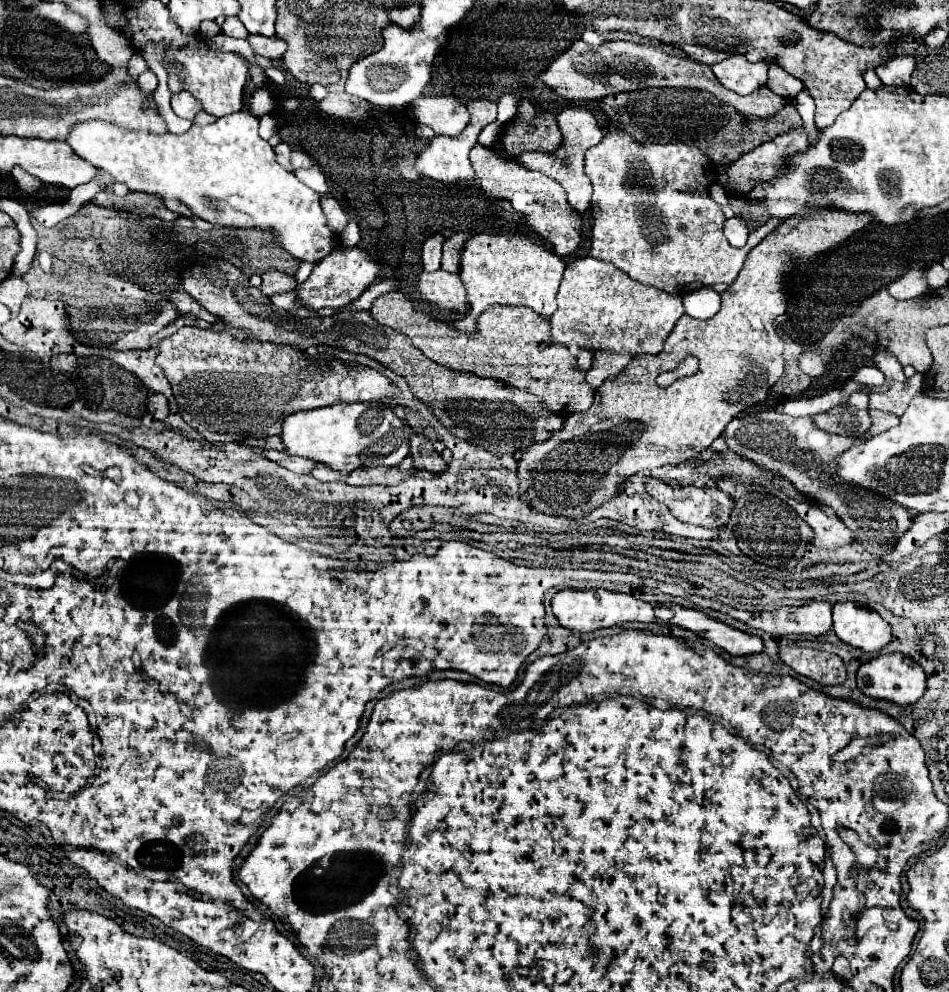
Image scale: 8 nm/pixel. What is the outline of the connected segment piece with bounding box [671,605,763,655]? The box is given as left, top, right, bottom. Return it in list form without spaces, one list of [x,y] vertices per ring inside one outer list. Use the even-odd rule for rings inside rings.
[[[673,605],[673,613],[675,613],[671,619],[673,625],[693,631],[695,635],[715,643],[717,647],[721,647],[729,655],[751,655],[751,653],[763,651],[763,641],[757,635],[737,631],[721,621],[707,617],[701,611]]]

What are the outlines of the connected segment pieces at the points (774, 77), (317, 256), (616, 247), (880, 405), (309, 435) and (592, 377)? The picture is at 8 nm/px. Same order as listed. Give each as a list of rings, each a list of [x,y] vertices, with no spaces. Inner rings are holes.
[[[775,63],[769,65],[769,79],[767,79],[767,87],[787,99],[793,99],[799,91],[803,91],[803,85],[797,77],[789,75],[787,71],[783,71],[781,67],[777,67]]]
[[[247,111],[225,115],[211,125],[191,125],[191,129],[181,135],[153,135],[151,131],[123,129],[103,119],[87,119],[73,123],[65,141],[81,159],[109,173],[115,183],[127,185],[129,191],[149,193],[159,199],[177,199],[187,205],[195,217],[213,223],[215,227],[269,231],[275,243],[291,257],[307,263],[319,263],[341,245],[339,235],[327,225],[327,217],[319,205],[319,193],[305,187],[291,171],[277,163],[273,147],[259,137],[257,129],[259,119]]]
[[[609,131],[599,145],[587,149],[585,153],[585,173],[593,175],[591,215],[595,223],[591,231],[591,255],[595,259],[605,259],[613,263],[631,279],[667,293],[681,295],[717,283],[731,285],[739,275],[747,253],[782,221],[769,219],[749,234],[745,247],[733,249],[723,235],[723,209],[709,197],[709,187],[717,179],[715,163],[707,159],[701,149],[685,143],[637,143],[629,137],[631,135],[623,131]]]
[[[917,373],[909,379],[905,379],[905,383],[893,383],[893,387],[885,393],[871,393],[869,409],[903,415],[913,399],[913,395],[921,393],[921,383],[923,383],[923,375]]]
[[[337,403],[331,407],[297,411],[283,421],[285,453],[313,459],[343,475],[359,467],[393,467],[409,455],[411,429],[397,419],[391,407],[377,403]]]
[[[599,351],[593,359],[593,367],[587,371],[587,383],[591,383],[591,387],[599,387],[603,383],[605,377],[613,377],[619,375],[627,363],[631,361],[629,355],[617,355],[617,353],[607,353],[607,351]]]

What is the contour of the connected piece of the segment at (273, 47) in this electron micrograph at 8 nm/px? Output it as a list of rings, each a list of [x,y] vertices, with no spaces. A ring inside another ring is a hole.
[[[249,35],[249,45],[253,47],[255,55],[267,57],[267,59],[279,59],[285,53],[285,43],[281,39],[265,39],[263,35]]]

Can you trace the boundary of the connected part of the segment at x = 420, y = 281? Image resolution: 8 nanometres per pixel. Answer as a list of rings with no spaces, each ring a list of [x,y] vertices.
[[[443,269],[433,273],[421,273],[417,277],[417,291],[421,299],[439,309],[465,315],[469,311],[469,299],[465,285],[457,273],[447,273]]]

